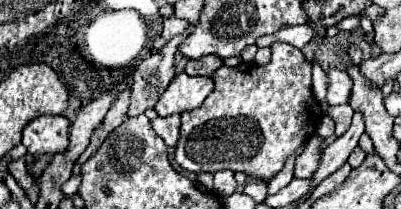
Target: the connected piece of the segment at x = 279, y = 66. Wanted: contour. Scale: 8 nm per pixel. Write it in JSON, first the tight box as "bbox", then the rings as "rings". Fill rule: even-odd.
{"bbox":[174,42,322,180],"rings":[[[284,42],[270,46],[272,60],[266,66],[242,62],[234,68],[220,66],[212,80],[214,90],[198,110],[182,114],[182,132],[174,148],[174,160],[188,172],[244,172],[254,180],[272,180],[286,158],[318,130],[322,108],[310,84],[312,68],[304,54]]]}

